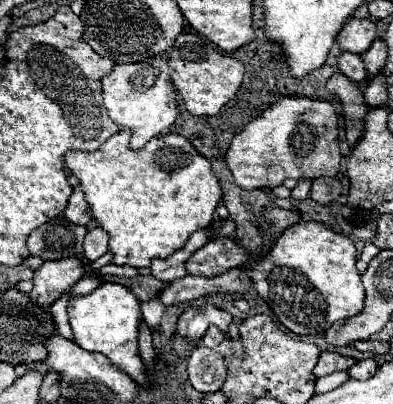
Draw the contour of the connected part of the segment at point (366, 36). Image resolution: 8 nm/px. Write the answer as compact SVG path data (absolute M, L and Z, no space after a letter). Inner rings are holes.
M349 18L337 36L341 50L363 54L375 40L375 22L369 18Z

